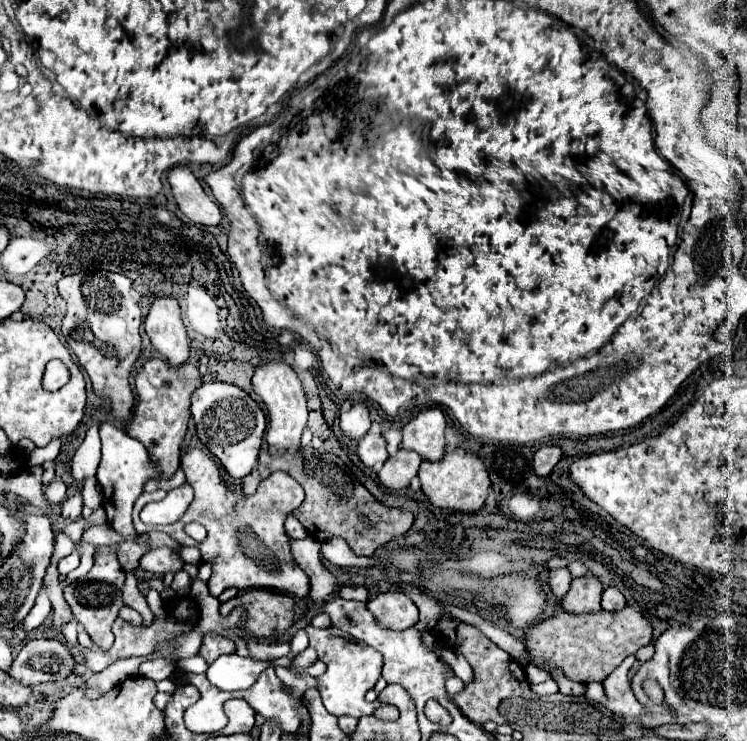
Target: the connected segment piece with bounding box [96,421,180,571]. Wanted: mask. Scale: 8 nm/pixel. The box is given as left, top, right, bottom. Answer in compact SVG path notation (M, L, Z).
M104 421L100 423L100 439L102 439L102 461L96 473L96 479L102 487L104 495L104 509L108 515L108 525L124 539L118 543L118 561L124 571L134 571L140 565L140 559L156 547L168 547L168 549L180 549L180 543L176 543L170 535L160 531L150 531L148 545L140 545L136 539L140 539L140 533L136 533L132 525L132 505L140 497L140 491L144 489L146 481L152 477L158 477L158 465L150 459L148 451L138 439L132 439L124 429Z

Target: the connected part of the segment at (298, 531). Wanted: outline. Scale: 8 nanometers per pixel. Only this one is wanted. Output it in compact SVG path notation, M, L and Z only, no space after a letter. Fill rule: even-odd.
M288 515L288 517L286 517L284 527L286 527L286 533L288 533L292 539L302 539L302 537L308 537L306 529L304 529L304 533L302 533L302 523L300 523L298 519L294 519L294 515Z

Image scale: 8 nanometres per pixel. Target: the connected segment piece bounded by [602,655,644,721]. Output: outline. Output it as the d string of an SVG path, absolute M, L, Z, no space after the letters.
M634 655L626 657L606 679L604 679L604 691L608 695L606 707L614 711L614 715L622 715L628 721L636 721L638 715L642 715L644 707L636 701L634 693L630 691L630 681L628 681L628 669L636 661Z

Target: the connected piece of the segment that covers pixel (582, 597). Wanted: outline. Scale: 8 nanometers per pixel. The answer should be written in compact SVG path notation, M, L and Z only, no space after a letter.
M584 575L572 581L566 599L562 599L562 609L574 615L582 613L598 613L600 611L600 597L602 597L602 583L594 575Z

